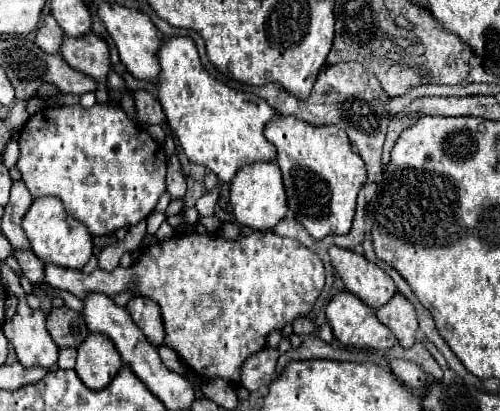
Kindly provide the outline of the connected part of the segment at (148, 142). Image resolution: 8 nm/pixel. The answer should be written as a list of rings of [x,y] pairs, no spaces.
[[[95,103],[91,109],[81,105],[39,109],[19,131],[19,147],[21,157],[17,169],[23,173],[23,183],[31,195],[35,199],[45,195],[61,197],[67,213],[85,223],[91,235],[107,235],[121,227],[137,225],[151,215],[159,197],[165,193],[167,157],[157,141],[153,141],[143,129],[135,127],[129,115],[115,103]]]

